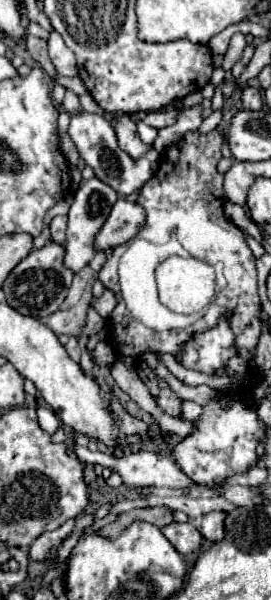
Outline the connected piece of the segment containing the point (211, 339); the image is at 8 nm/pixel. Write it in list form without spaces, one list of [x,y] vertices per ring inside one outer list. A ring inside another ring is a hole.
[[[225,321],[207,333],[195,335],[185,347],[177,361],[187,369],[197,369],[203,373],[213,373],[221,369],[223,363],[235,353],[233,333]]]

